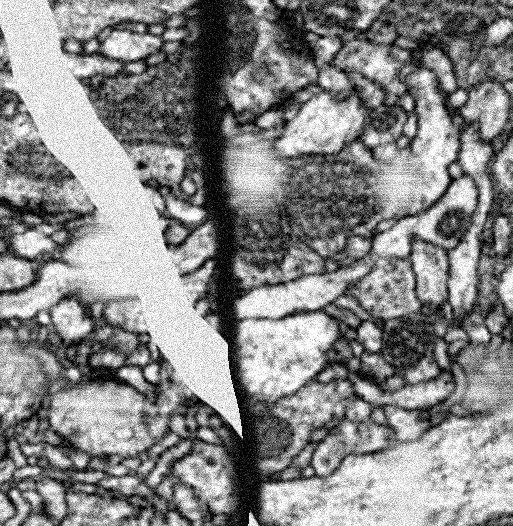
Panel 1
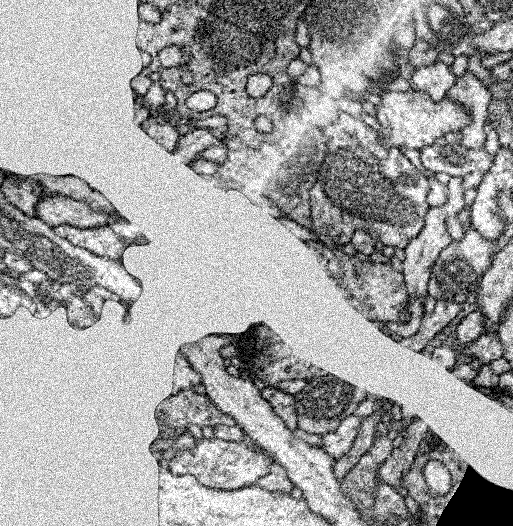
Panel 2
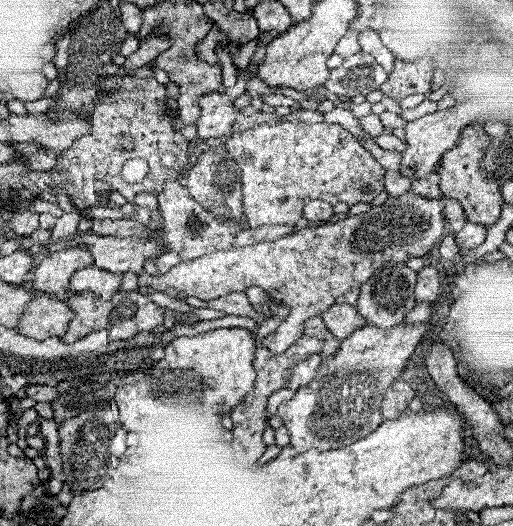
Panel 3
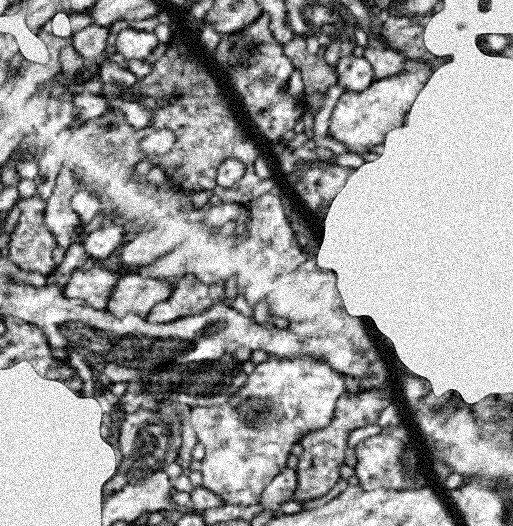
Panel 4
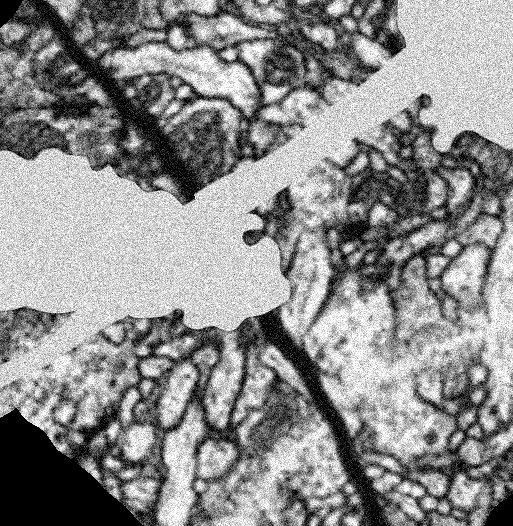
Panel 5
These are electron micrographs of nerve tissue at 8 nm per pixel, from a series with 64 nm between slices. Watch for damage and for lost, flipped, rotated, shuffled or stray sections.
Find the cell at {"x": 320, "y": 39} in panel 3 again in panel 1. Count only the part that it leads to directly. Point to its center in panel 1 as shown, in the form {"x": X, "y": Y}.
{"x": 323, "y": 128}

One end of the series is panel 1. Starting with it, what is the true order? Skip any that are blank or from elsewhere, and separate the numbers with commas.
1, 5, 2, 4, 3

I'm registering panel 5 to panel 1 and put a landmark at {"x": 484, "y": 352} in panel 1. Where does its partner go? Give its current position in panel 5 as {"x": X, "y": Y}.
{"x": 426, "y": 148}

